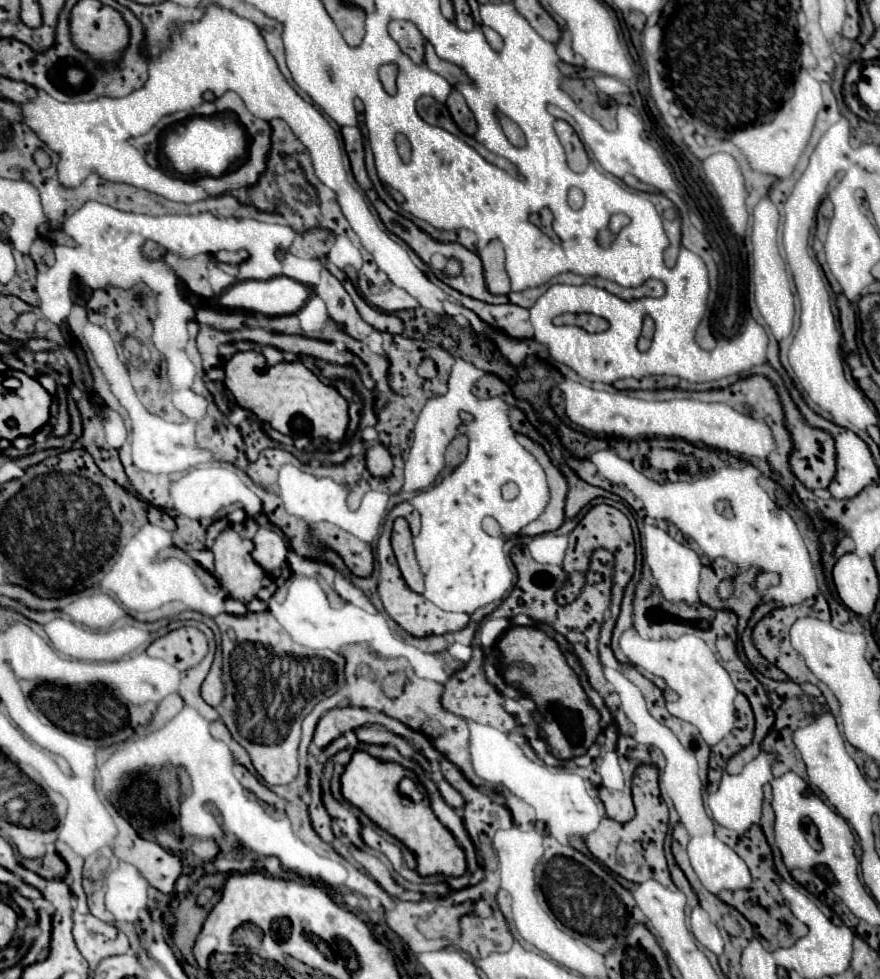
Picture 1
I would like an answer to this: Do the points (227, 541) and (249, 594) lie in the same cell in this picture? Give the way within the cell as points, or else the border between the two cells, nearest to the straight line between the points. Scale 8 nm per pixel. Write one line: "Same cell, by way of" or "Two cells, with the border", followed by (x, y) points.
Same cell, by way of (233, 570)

